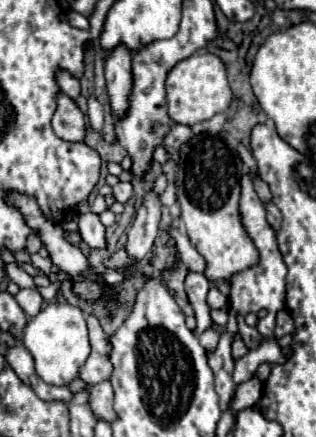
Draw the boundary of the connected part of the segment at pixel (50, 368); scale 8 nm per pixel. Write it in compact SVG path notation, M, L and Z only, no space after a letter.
M66 301L48 303L36 317L28 319L22 341L36 361L36 373L50 385L68 385L78 377L80 365L84 365L90 355L84 313Z

